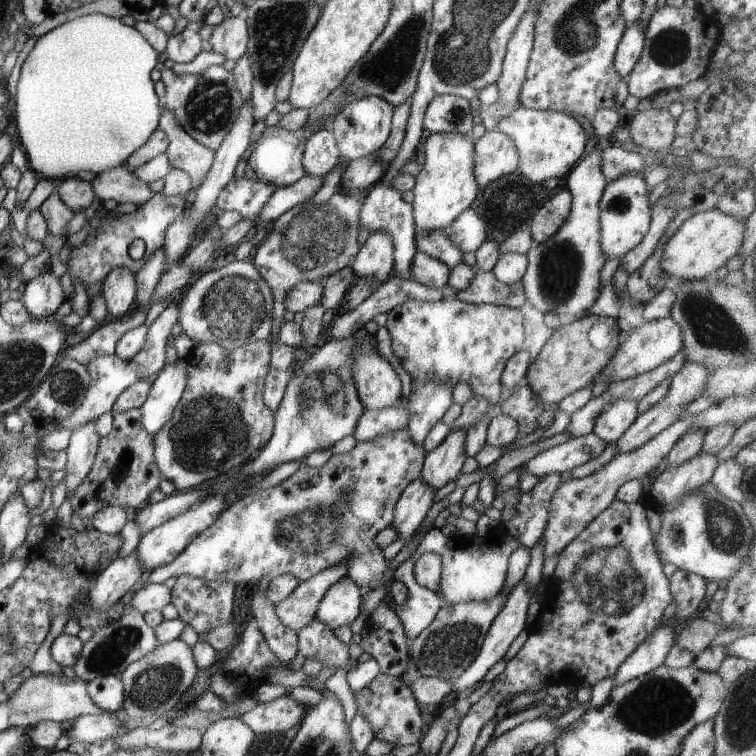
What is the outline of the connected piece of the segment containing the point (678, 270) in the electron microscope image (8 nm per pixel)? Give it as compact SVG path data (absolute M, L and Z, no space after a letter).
M715 208L697 211L689 216L665 242L658 260L658 268L681 280L708 278L730 258L736 258L741 246L745 225L743 220L726 215Z

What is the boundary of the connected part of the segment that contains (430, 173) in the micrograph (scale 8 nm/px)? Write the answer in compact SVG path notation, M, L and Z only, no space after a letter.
M430 133L423 146L424 162L414 176L412 215L414 230L434 231L446 227L462 210L470 207L478 192L473 176L474 143L459 133Z

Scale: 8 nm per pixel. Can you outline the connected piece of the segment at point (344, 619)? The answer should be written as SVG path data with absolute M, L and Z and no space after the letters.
M347 575L326 588L316 608L316 616L330 629L349 625L359 614L363 591Z

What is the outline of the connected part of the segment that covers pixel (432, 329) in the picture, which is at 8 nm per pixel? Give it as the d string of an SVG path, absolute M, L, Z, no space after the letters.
M440 298L436 301L420 301L417 299L405 300L401 304L394 306L391 310L386 312L385 328L390 335L392 352L395 358L399 360L405 372L411 378L411 387L419 386L421 383L427 381L439 381L450 386L453 389L457 383L465 383L469 385L472 390L472 395L482 396L490 405L497 405L499 394L501 394L501 385L499 382L500 374L502 373L505 362L508 358L519 351L522 345L522 320L523 315L518 307L506 307L503 305L492 305L491 303L464 303L457 299Z

